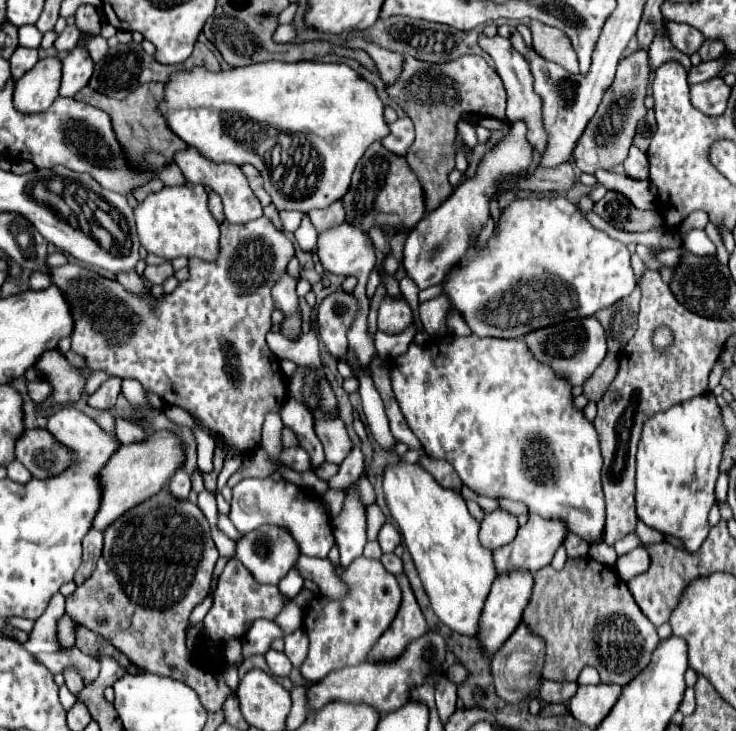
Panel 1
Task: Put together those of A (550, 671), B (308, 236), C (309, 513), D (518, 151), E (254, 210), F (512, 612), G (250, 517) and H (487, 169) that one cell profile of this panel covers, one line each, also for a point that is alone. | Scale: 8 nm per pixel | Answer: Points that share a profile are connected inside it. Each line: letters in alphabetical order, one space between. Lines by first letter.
A
B
C G
D H
E
F

